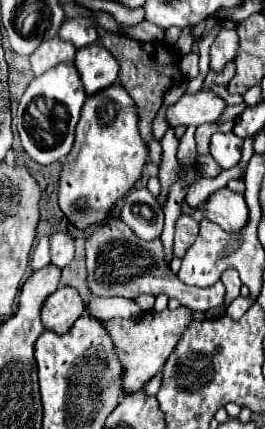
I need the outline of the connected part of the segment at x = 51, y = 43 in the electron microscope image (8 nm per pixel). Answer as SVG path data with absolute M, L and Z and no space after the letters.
M62 38L44 40L36 48L36 52L30 56L32 70L34 70L36 76L40 76L40 74L44 74L46 70L50 70L50 68L54 68L58 64L74 64L74 54L76 54L74 44L70 44L70 42L62 40Z

